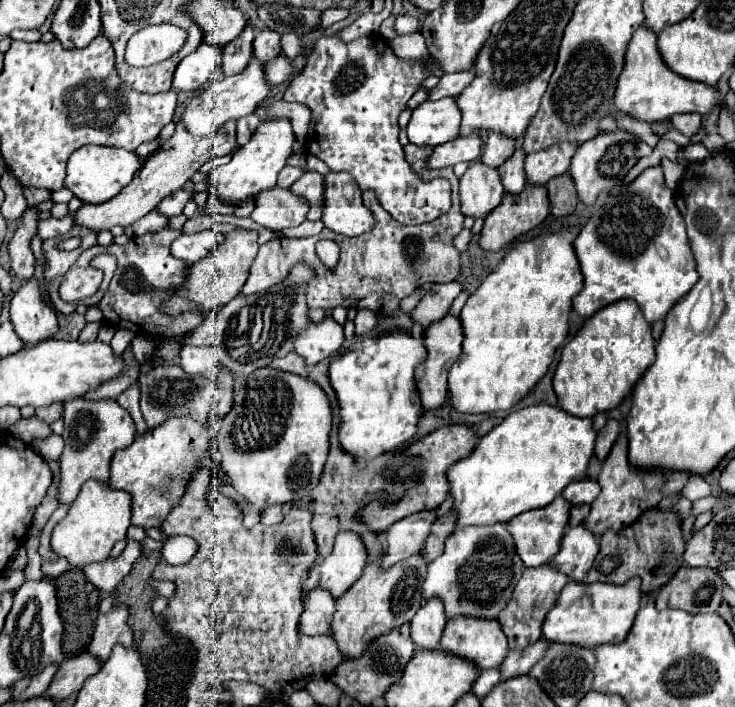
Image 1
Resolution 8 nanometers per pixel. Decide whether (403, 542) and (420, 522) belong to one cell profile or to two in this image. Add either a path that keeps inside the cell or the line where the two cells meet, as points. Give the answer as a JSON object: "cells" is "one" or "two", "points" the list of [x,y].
{"cells":"one","points":[[418,538]]}

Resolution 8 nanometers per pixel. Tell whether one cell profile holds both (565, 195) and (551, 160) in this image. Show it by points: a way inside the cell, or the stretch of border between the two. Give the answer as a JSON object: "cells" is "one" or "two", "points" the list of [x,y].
{"cells":"two","points":[[546,186],[551,179],[559,177],[559,175],[564,175],[567,172]]}

